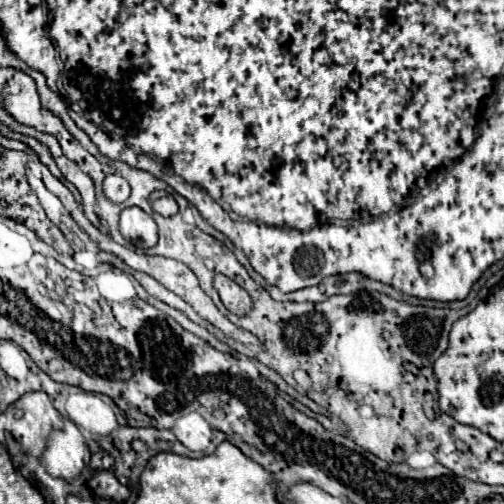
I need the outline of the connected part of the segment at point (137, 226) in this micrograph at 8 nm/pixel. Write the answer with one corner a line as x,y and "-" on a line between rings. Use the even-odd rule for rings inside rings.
124,208
120,214
120,234
138,250
152,248
158,242
156,222
142,208

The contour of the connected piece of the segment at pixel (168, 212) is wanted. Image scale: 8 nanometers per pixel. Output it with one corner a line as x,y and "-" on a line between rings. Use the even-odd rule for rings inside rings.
154,190
150,194
150,206
152,206
154,212
158,212
162,216
174,216
178,212
176,200
168,192
164,192
164,190

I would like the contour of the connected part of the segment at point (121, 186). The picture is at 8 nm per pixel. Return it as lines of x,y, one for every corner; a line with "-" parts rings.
120,174
106,176
106,180
102,184
102,190
104,190
104,196
114,204
120,204
130,196
130,186

